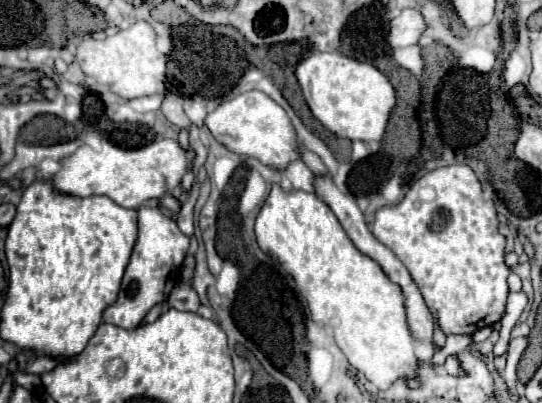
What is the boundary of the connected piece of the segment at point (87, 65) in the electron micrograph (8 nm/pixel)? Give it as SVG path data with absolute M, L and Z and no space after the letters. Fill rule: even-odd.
M135 22L131 28L103 40L95 40L93 36L81 38L77 44L77 62L87 76L109 86L121 98L151 96L165 88L167 56L157 50L155 30L147 22Z

